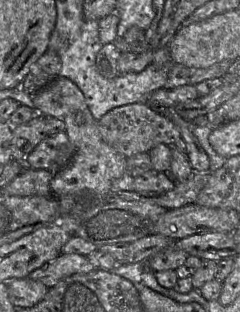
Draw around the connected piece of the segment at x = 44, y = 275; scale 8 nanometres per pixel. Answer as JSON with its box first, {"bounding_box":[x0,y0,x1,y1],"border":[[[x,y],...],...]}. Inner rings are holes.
{"bounding_box":[29,254,96,288],"border":[[[60,254],[34,270],[29,278],[43,283],[48,288],[55,286],[62,279],[74,274],[84,274],[96,270],[88,258],[79,254]]]}

